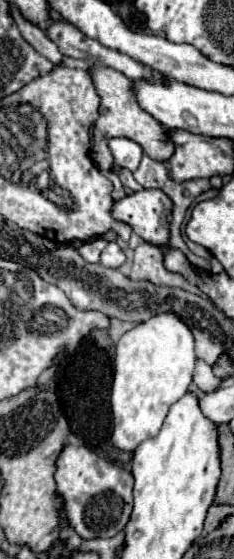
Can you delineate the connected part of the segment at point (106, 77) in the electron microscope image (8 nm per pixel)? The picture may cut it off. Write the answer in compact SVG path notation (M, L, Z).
M101 67L101 69L91 69L91 77L95 81L95 87L101 95L101 109L99 109L99 119L95 123L93 129L93 158L97 167L102 171L111 171L114 164L114 158L108 148L109 139L113 137L127 137L127 139L135 139L135 143L139 143L143 147L143 151L155 159L155 161L169 161L173 157L175 145L167 133L167 129L155 121L151 115L147 115L147 111L141 109L141 105L137 103L135 97L135 87L133 81L127 79L123 73L111 69L111 67Z

